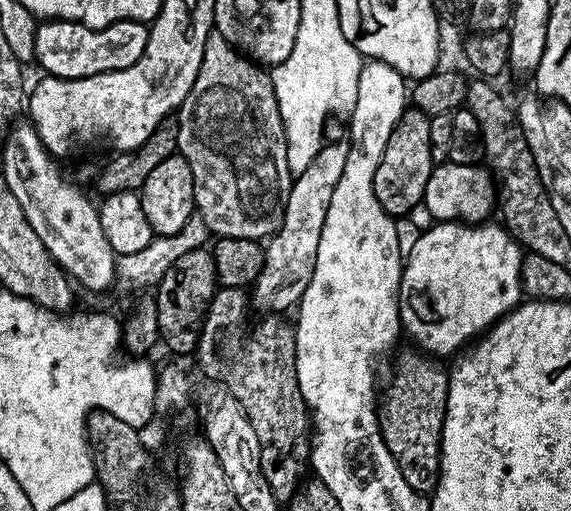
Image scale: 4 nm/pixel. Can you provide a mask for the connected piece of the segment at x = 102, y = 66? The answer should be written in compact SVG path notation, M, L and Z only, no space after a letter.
M44 20L36 27L35 61L40 62L45 75L60 78L88 77L130 68L146 50L148 29L142 22L115 22L95 30L80 22Z

